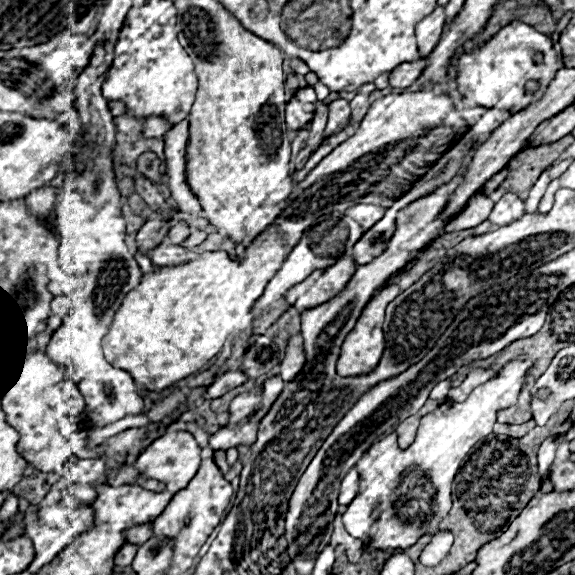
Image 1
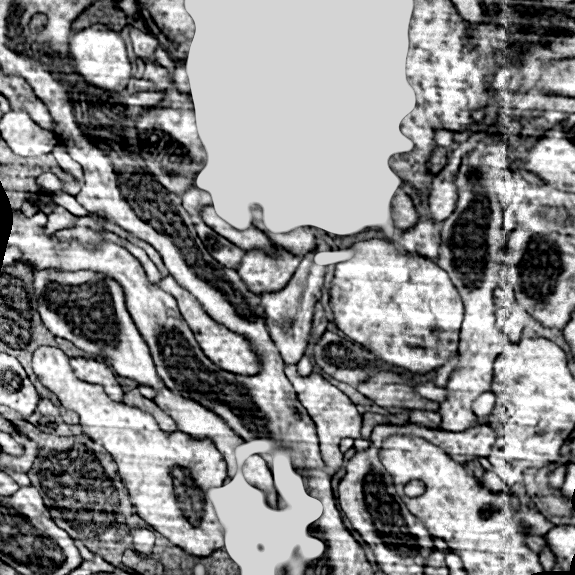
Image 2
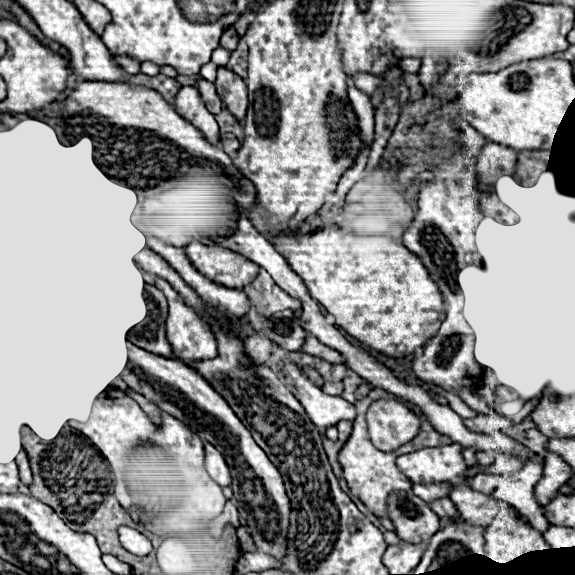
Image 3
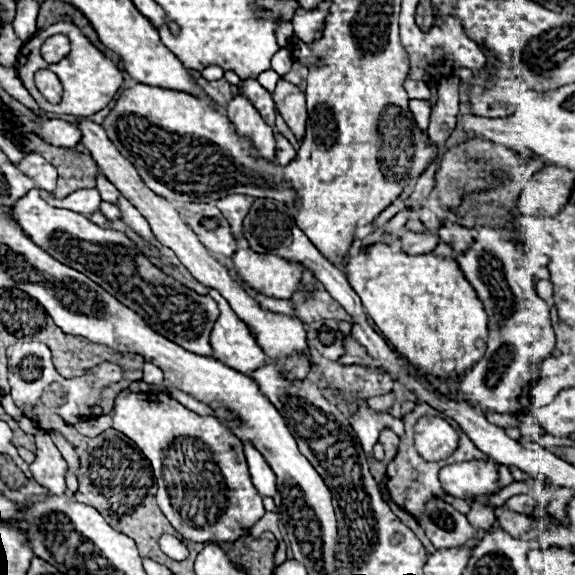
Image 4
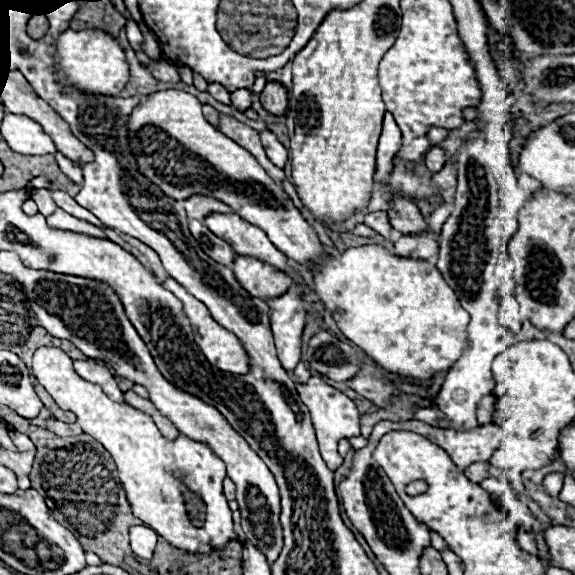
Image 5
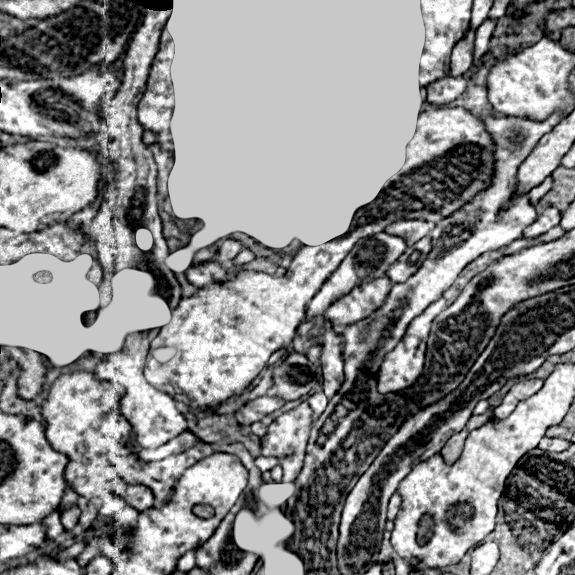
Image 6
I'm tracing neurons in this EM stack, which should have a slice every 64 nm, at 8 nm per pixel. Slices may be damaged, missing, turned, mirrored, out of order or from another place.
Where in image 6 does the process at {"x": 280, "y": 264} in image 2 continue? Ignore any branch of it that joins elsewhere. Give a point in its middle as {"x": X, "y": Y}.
{"x": 364, "y": 302}

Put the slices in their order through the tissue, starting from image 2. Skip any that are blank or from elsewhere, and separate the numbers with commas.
2, 5, 6, 1, 3, 4

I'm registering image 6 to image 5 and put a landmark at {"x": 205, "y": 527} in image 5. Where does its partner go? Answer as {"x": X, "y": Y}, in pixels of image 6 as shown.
{"x": 417, "y": 545}

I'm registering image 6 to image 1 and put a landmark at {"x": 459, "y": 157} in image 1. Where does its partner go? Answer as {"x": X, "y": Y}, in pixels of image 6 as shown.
{"x": 498, "y": 173}

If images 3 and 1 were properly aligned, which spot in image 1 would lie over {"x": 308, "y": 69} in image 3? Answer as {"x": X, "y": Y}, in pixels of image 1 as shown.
{"x": 221, "y": 99}

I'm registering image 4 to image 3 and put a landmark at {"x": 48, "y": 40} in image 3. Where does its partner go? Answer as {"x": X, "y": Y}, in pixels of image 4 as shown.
{"x": 108, "y": 41}

